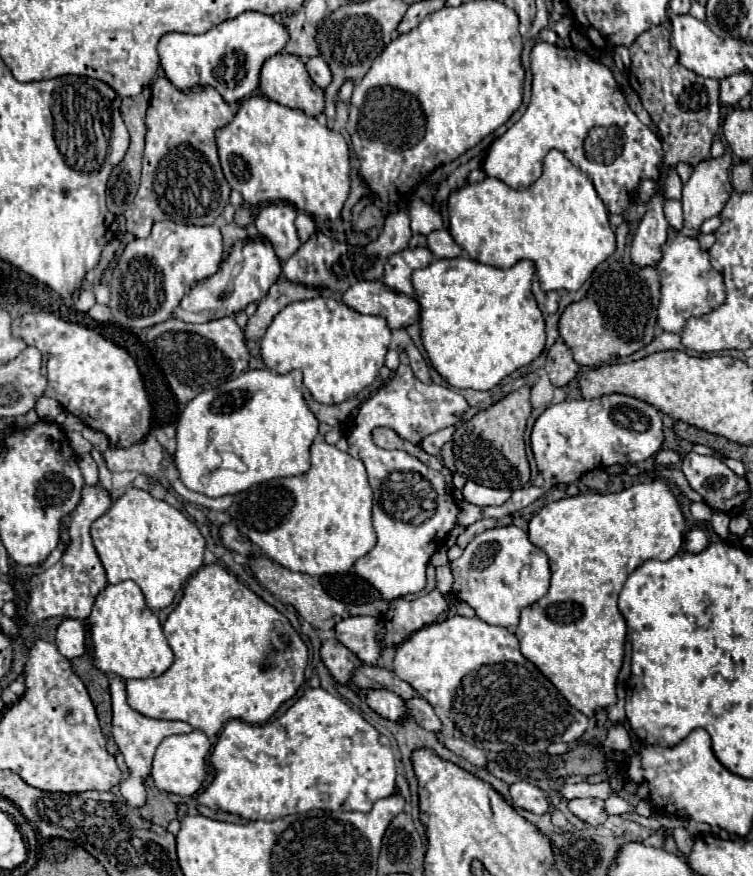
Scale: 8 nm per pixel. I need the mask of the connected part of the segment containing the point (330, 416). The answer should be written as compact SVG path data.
M306 393L306 401L310 405L310 409L314 411L314 415L322 421L328 423L330 427L340 425L342 421L346 421L346 417L360 405L360 399L348 399L342 405L320 405L318 401L314 401L314 397L310 397L310 393Z

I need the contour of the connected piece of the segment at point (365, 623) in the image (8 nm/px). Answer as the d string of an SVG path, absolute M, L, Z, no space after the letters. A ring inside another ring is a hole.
M348 617L336 625L336 639L348 647L364 665L376 665L380 659L380 641L376 637L378 621L374 617Z

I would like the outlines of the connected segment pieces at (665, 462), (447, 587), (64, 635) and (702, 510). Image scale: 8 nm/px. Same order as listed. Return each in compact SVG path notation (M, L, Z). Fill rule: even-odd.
M663 450L658 453L655 459L655 466L669 466L674 465L680 461L680 455L671 450Z
M436 567L436 589L446 595L446 593L452 593L452 573L450 573L450 567Z
M66 619L60 623L56 633L56 647L58 651L68 657L76 659L84 655L84 629L82 623L76 619Z
M692 502L690 511L693 517L700 522L710 522L713 514L713 510L704 502Z

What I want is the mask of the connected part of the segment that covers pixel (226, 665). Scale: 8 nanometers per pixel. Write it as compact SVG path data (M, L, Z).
M204 565L190 579L182 601L164 623L164 635L174 651L172 667L154 679L128 679L128 705L152 719L190 723L194 729L204 731L212 741L216 741L220 729L230 719L240 719L252 725L266 723L304 683L308 649L300 635L282 613L264 603L246 585L238 583L236 577L228 575L220 565Z

